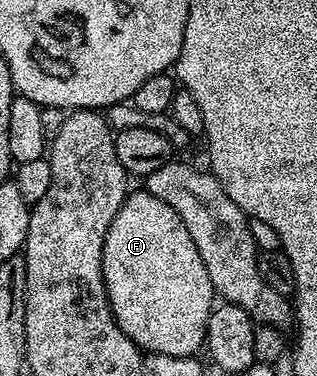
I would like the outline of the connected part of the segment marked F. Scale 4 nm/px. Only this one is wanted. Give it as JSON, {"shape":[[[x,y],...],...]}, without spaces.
{"shape":[[[144,189],[131,190],[116,217],[112,217],[112,225],[108,225],[102,272],[112,313],[120,329],[124,329],[139,349],[151,355],[168,357],[197,356],[198,350],[203,350],[208,317],[216,306],[214,286],[212,277],[208,277],[208,269],[204,269],[204,257],[200,257],[196,241],[192,241],[192,233],[188,233],[184,221],[172,205],[164,205],[160,197],[154,197]]]}

